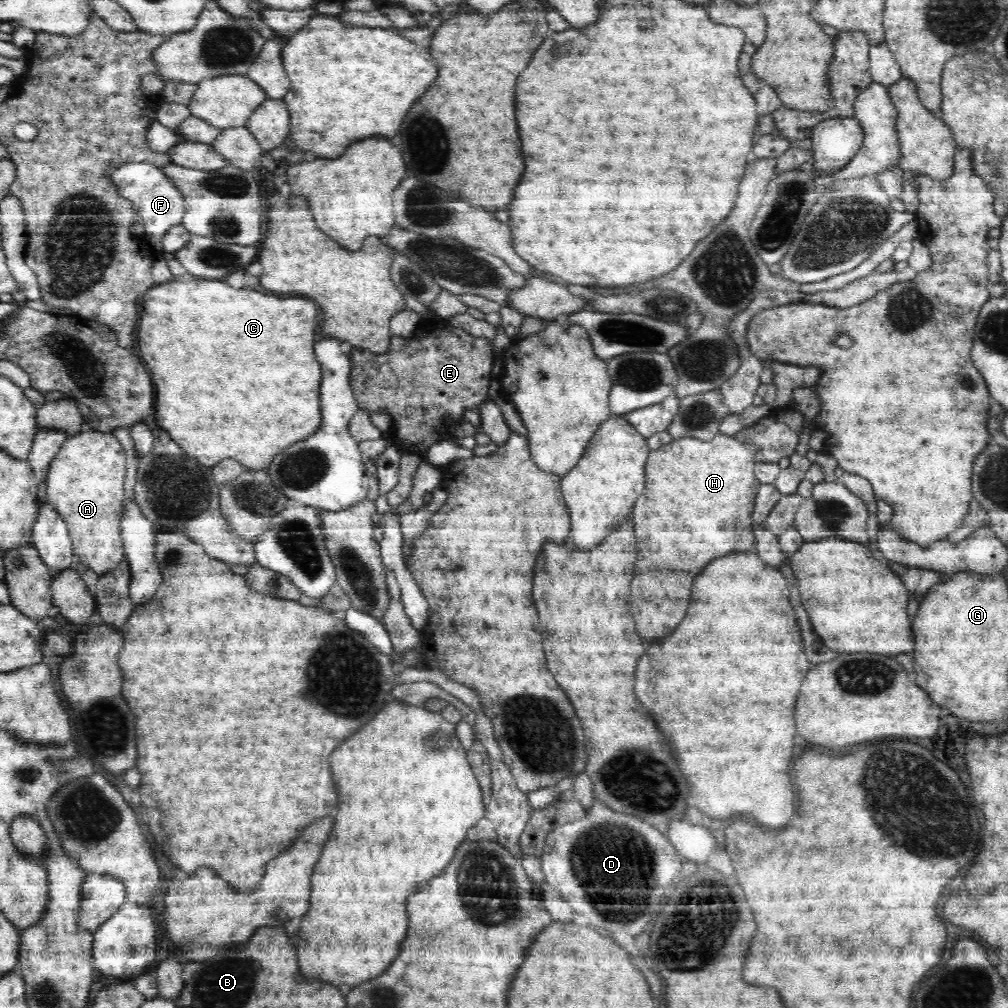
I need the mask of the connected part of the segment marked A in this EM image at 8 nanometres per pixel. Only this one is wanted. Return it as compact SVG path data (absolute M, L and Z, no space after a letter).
M96 430L68 436L47 472L49 506L64 518L80 562L102 575L124 559L120 518L124 512L126 455L122 444L108 433Z

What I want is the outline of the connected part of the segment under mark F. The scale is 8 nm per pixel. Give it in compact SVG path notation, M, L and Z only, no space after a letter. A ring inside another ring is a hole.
M135 161L112 166L112 170L108 172L108 180L111 186L116 188L117 194L120 194L121 198L131 203L136 209L140 222L145 228L146 241L151 244L153 252L159 254L165 232L168 232L172 226L182 225L185 214L185 204L182 204L184 201L180 191L176 190L176 183L169 182L170 179L166 179L152 165Z

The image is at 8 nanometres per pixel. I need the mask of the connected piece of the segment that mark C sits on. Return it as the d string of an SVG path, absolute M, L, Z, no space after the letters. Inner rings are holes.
M178 278L176 282L160 284L144 294L144 312L140 316L140 326L138 326L138 346L140 346L140 356L148 364L148 370L152 372L152 384L156 384L156 410L154 418L158 426L168 432L171 440L176 441L190 456L204 466L216 466L222 459L234 458L240 460L242 466L248 470L267 471L281 449L288 448L289 445L296 444L297 441L304 440L304 436L312 436L320 428L320 364L316 364L314 356L314 332L318 326L318 308L314 300L306 300L300 296L290 296L290 298L278 298L278 296L266 296L254 290L234 290L222 280L204 280L204 278L194 278L194 280L184 280Z

